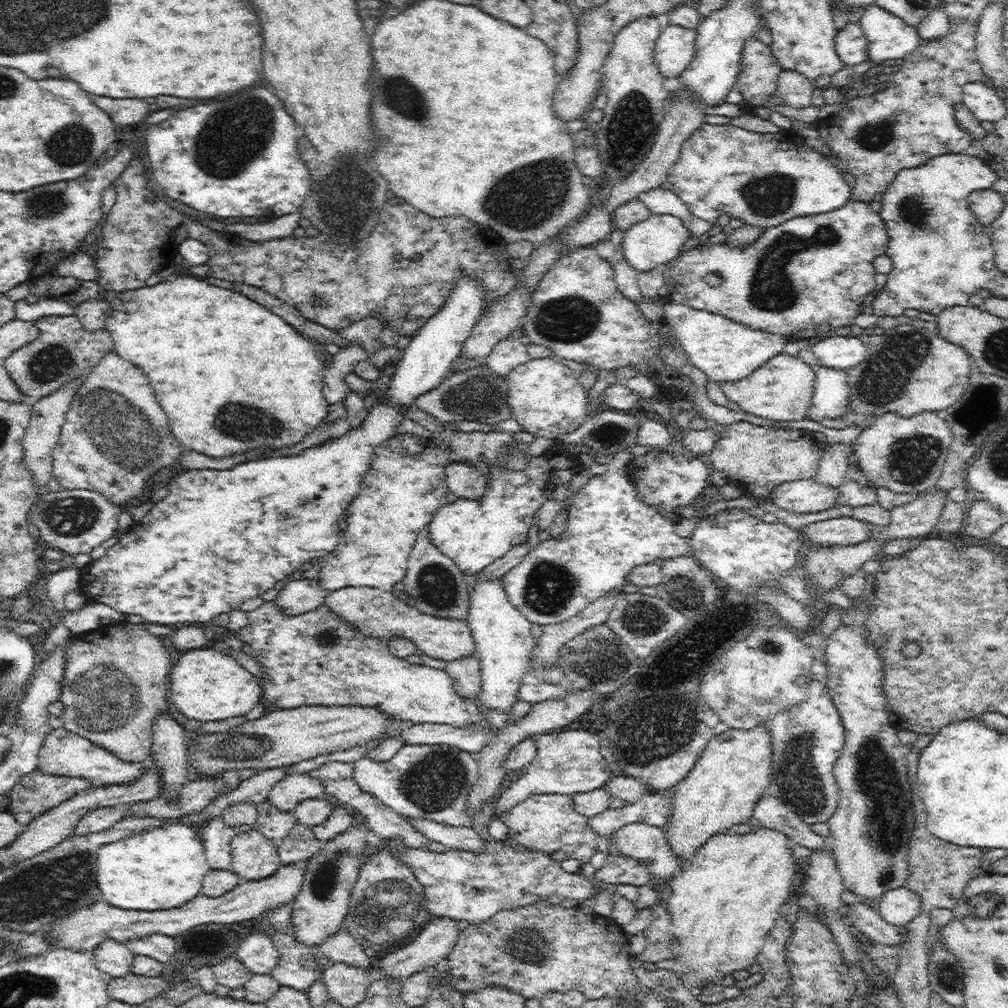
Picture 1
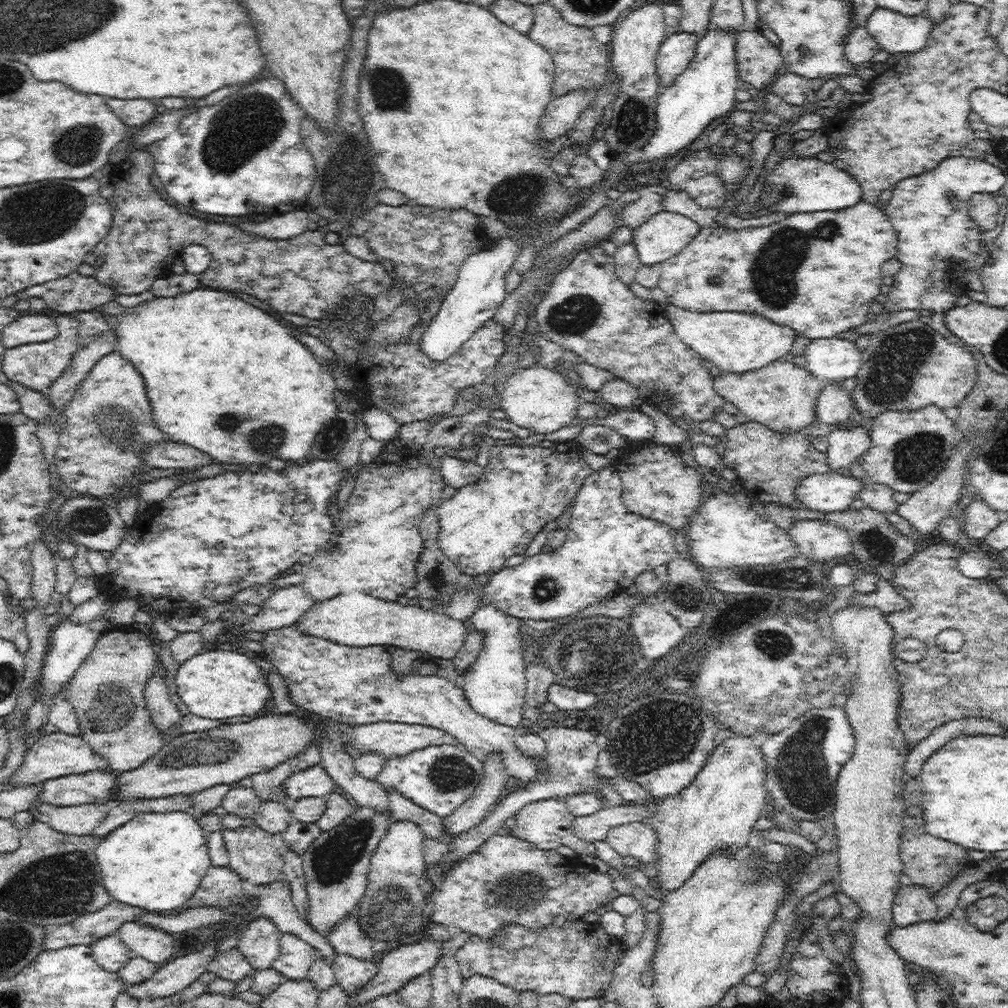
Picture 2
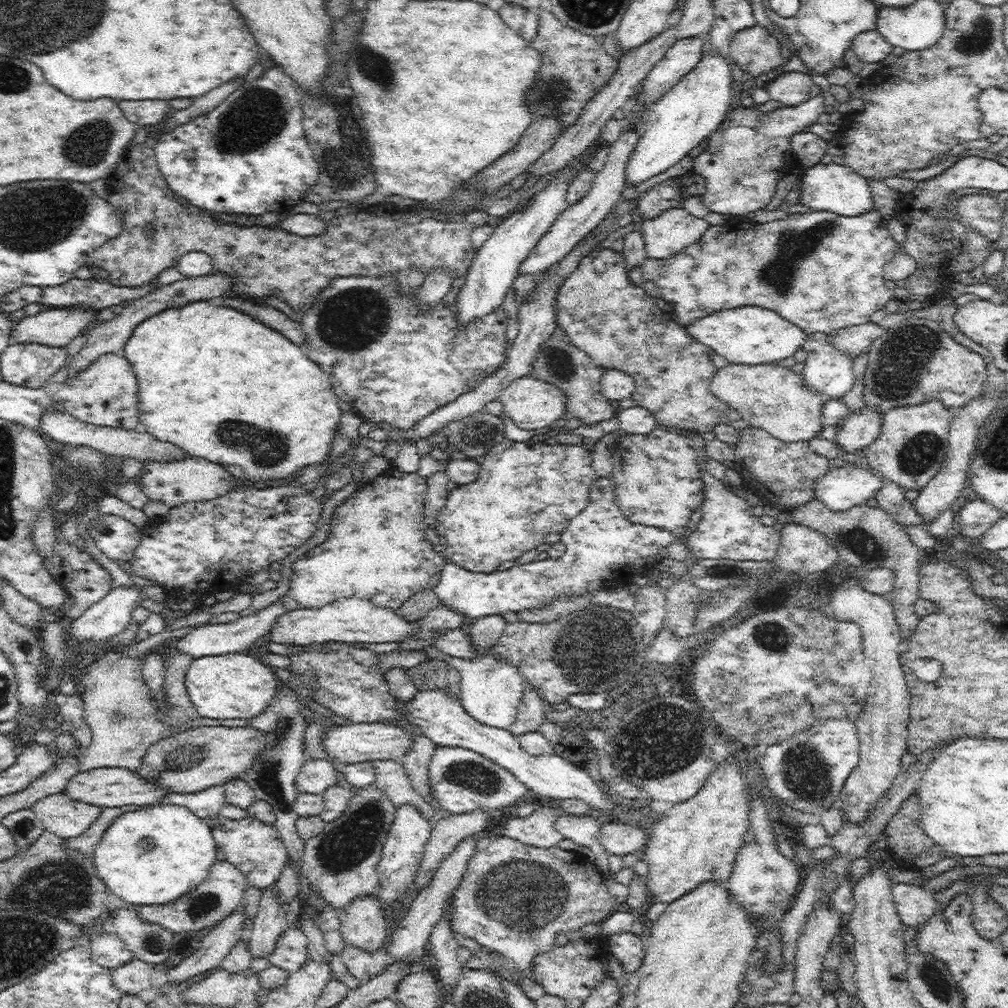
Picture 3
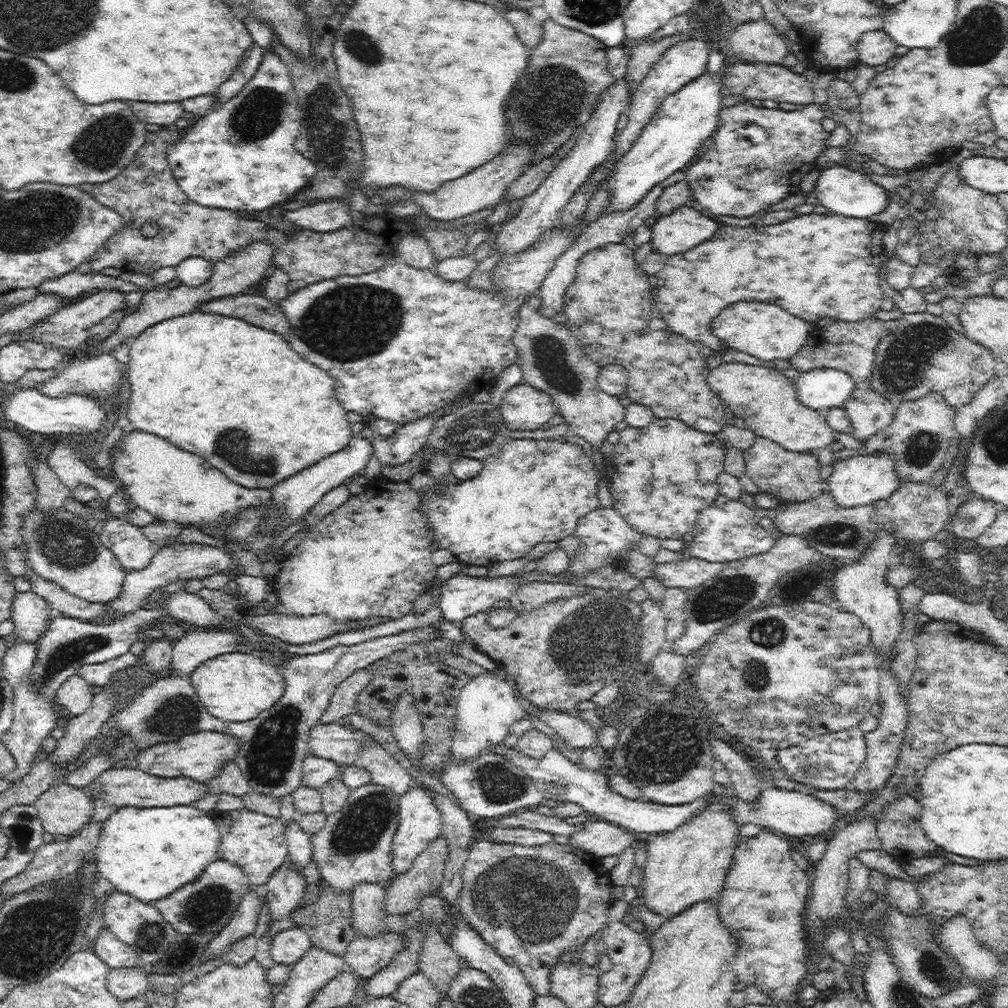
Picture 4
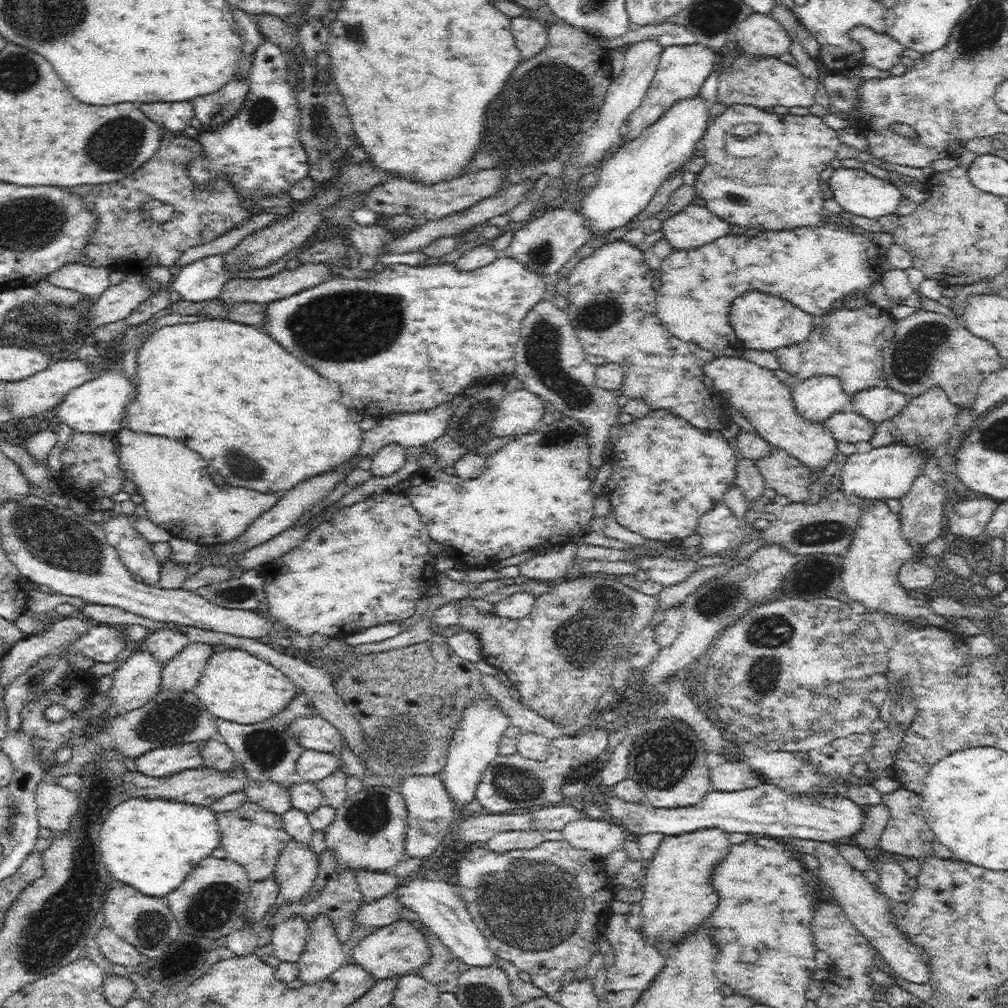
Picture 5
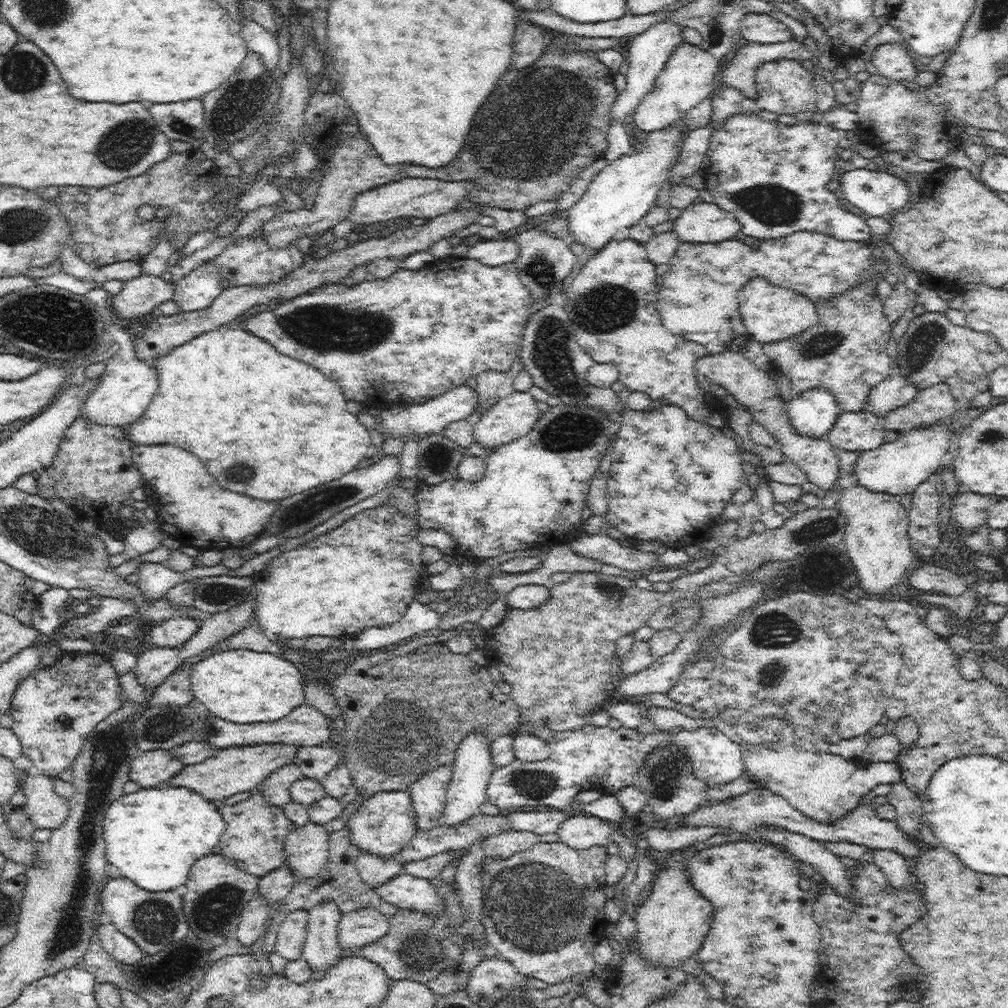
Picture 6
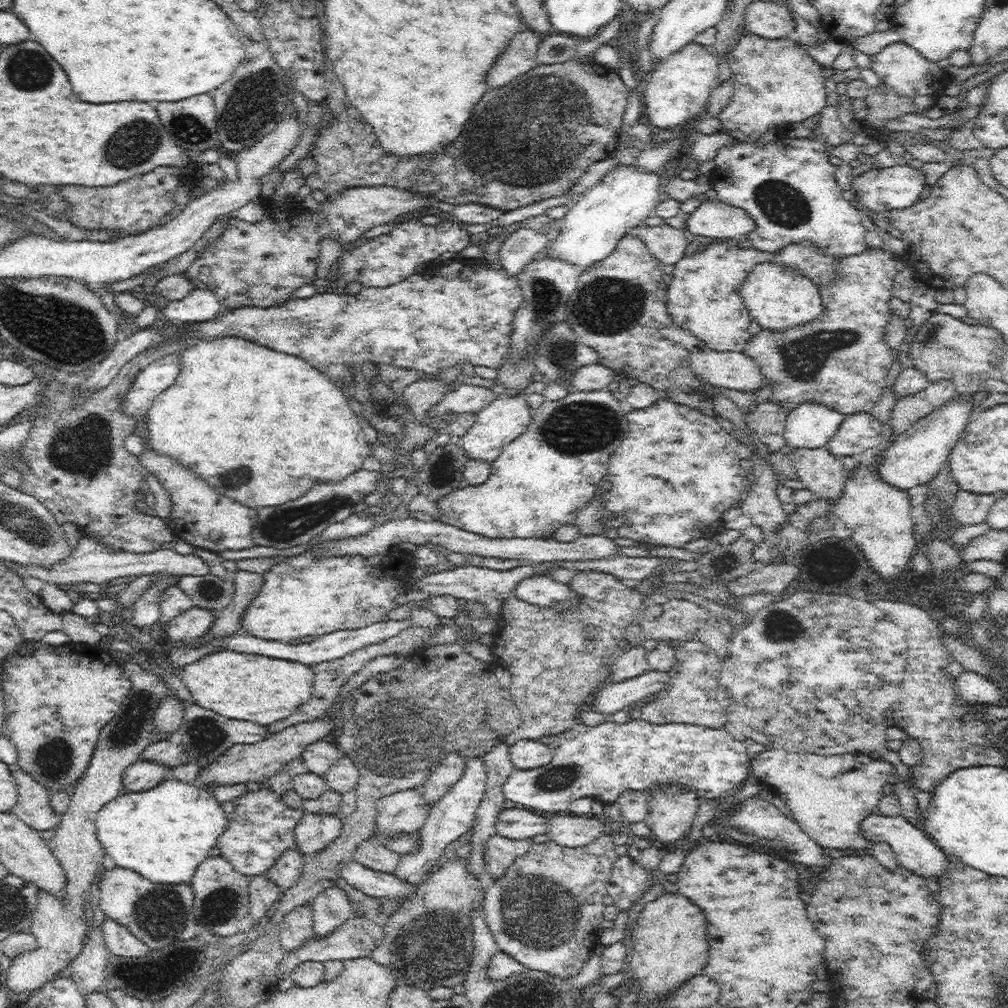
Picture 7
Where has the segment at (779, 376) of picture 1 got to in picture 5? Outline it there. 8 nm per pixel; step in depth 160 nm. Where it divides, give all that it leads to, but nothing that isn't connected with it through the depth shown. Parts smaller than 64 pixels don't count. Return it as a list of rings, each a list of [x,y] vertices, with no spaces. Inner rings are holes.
[[[715,357],[707,365],[703,366],[705,376],[712,378],[714,387],[722,393],[728,404],[734,410],[741,412],[743,416],[755,428],[756,434],[767,440],[774,447],[784,449],[788,454],[796,457],[802,464],[808,468],[820,470],[826,468],[832,460],[835,460],[837,451],[837,440],[831,435],[828,429],[822,423],[808,422],[795,407],[791,387],[784,384],[782,379],[776,376],[775,371],[760,367],[758,364],[750,362],[742,357]]]

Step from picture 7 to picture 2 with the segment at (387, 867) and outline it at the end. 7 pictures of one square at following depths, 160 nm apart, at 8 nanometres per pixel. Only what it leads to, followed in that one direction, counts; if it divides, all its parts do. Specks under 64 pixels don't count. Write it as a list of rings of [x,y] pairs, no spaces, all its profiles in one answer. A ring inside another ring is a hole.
[[[347,916],[328,932],[328,943],[336,954],[348,954],[354,958],[370,960],[375,950],[372,939],[362,931],[356,916]]]

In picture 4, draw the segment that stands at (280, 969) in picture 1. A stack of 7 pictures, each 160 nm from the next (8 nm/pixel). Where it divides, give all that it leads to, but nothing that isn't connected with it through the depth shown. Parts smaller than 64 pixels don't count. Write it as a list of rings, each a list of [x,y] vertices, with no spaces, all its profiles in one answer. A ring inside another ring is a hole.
[[[295,926],[274,936],[270,952],[276,963],[293,965],[311,948],[310,935],[302,927]]]

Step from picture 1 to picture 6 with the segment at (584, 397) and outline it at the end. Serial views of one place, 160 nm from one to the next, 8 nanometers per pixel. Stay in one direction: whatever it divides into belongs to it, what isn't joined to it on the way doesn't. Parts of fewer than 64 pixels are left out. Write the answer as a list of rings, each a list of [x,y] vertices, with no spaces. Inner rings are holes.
[[[515,390],[473,420],[473,440],[493,451],[528,434],[540,417],[537,401],[530,392]]]

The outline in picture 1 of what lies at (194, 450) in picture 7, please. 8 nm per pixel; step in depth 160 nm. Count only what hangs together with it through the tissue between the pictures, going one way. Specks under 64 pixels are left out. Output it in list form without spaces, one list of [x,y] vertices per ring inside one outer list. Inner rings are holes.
[[[171,277],[167,280],[157,283],[154,286],[142,286],[142,288],[138,288],[136,290],[128,290],[121,293],[116,294],[116,298],[114,301],[110,302],[110,308],[108,316],[105,320],[105,329],[108,330],[108,333],[112,335],[113,340],[113,350],[118,353],[120,358],[128,359],[130,362],[133,362],[135,365],[138,365],[149,378],[150,384],[155,392],[155,397],[158,399],[158,402],[161,404],[161,407],[164,409],[166,416],[168,417],[169,428],[172,431],[172,434],[177,438],[181,445],[184,445],[186,450],[195,450],[205,455],[210,455],[214,457],[228,456],[232,454],[240,454],[240,452],[248,452],[248,450],[254,450],[254,448],[286,448],[286,446],[294,446],[294,444],[298,444],[306,434],[312,432],[312,429],[315,429],[322,420],[328,416],[328,401],[324,399],[324,395],[322,395],[322,388],[324,386],[324,374],[326,365],[322,362],[324,354],[319,345],[310,338],[302,335],[294,326],[288,324],[281,316],[274,314],[271,310],[268,310],[265,306],[254,302],[251,298],[248,298],[246,295],[238,292],[232,291],[230,289],[221,288],[215,285],[211,285],[204,281],[204,278],[198,277]]]

